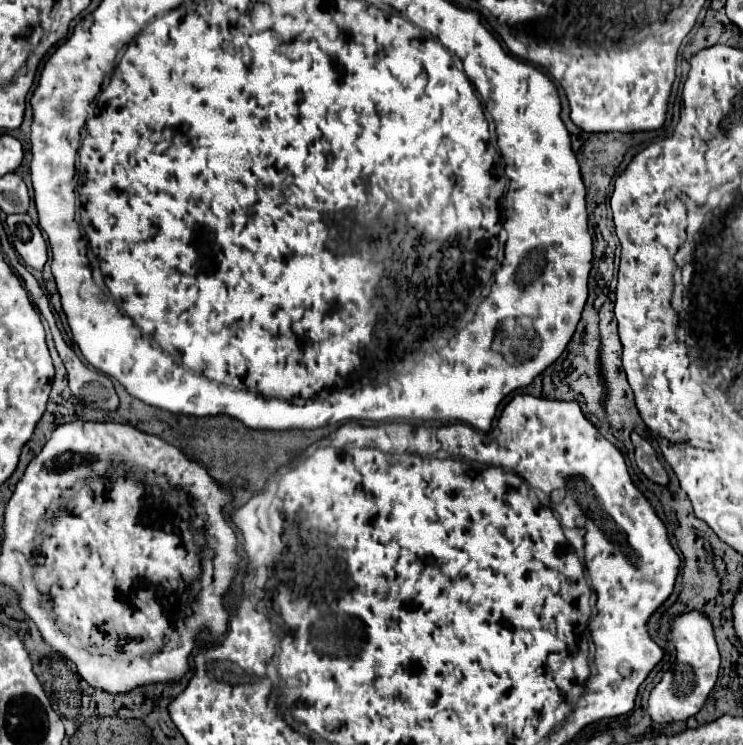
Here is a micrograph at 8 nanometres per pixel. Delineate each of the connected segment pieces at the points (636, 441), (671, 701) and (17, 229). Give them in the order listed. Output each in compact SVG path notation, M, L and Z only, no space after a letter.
M631 432L631 442L635 446L635 462L639 466L639 470L649 478L653 480L655 484L661 484L661 486L667 486L669 482L669 476L665 472L665 468L661 466L653 446L643 438L639 436L637 432Z
M691 610L675 618L671 626L671 638L677 646L675 668L663 674L661 682L651 690L649 702L647 702L647 714L657 724L679 722L695 716L703 708L709 692L717 682L721 663L713 628L709 626L709 620L701 616L697 610Z
M13 214L7 216L7 226L11 232L11 240L19 256L29 268L43 270L47 262L47 244L39 226L31 220L29 214Z

